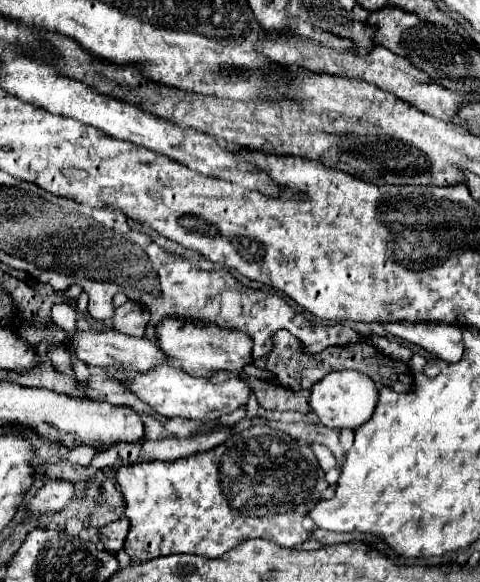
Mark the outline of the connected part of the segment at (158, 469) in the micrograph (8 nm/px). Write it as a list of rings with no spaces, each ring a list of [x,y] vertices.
[[[253,425],[247,427],[239,433],[235,433],[233,437],[229,437],[225,443],[217,445],[211,451],[205,453],[197,453],[197,455],[189,455],[183,459],[175,459],[175,461],[145,461],[145,463],[135,463],[135,465],[123,465],[117,469],[117,485],[125,497],[125,515],[131,521],[131,529],[129,529],[129,537],[125,541],[125,551],[129,553],[129,557],[133,561],[149,561],[153,557],[161,557],[161,555],[173,555],[173,553],[193,553],[193,555],[203,555],[203,557],[221,557],[223,553],[231,551],[233,547],[237,547],[241,541],[245,539],[269,539],[273,543],[277,543],[279,547],[293,547],[297,543],[303,543],[305,539],[309,539],[309,531],[303,529],[303,517],[309,513],[309,509],[317,503],[317,499],[327,491],[327,481],[325,481],[325,473],[319,467],[311,447],[297,443],[295,439],[291,439],[287,433],[279,431],[279,429],[271,429],[267,425]]]

